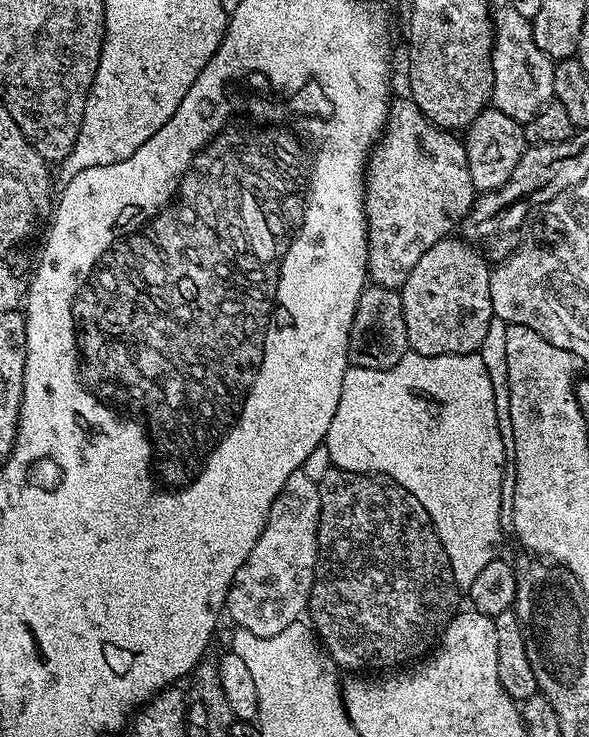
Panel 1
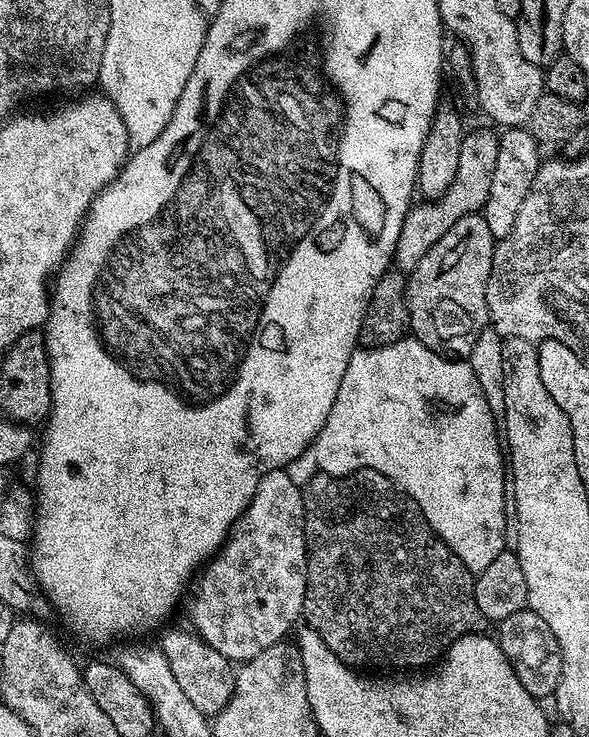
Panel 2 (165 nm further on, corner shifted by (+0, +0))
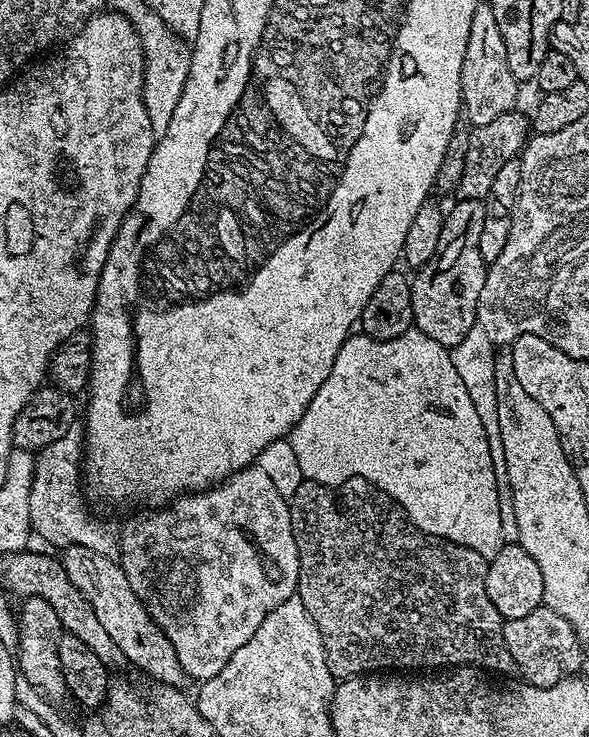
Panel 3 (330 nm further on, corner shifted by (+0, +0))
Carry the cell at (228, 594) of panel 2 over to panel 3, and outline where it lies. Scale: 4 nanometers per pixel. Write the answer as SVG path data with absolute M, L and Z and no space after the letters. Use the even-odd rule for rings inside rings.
M249 466L240 472L235 472L226 480L221 480L218 484L213 484L211 488L206 488L202 492L190 492L176 497L167 506L157 507L149 516L136 516L133 520L128 520L124 524L124 529L118 532L118 563L120 569L126 574L126 582L130 584L130 590L138 594L138 598L145 606L152 619L170 638L174 646L174 654L178 654L178 662L182 670L189 678L196 682L203 682L214 678L230 658L234 658L234 650L238 646L246 646L250 638L254 638L254 630L262 626L262 618L270 614L282 602L286 602L290 597L296 595L296 583L298 582L298 546L294 542L294 530L290 526L289 501L274 486L274 482L259 466Z

